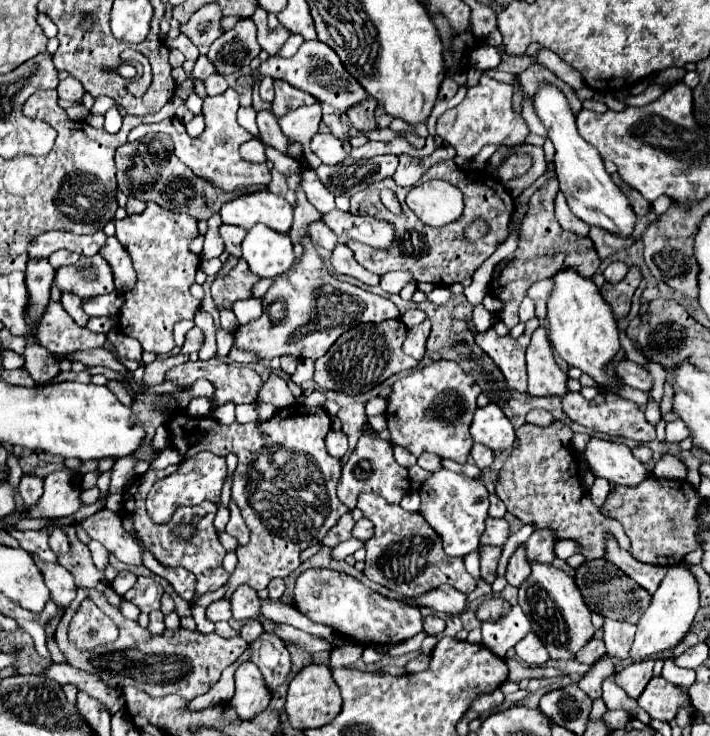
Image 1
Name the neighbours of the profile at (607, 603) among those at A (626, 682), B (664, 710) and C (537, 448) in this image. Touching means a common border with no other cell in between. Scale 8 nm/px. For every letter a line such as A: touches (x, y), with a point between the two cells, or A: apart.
A: apart
B: apart
C: touches (594, 558)

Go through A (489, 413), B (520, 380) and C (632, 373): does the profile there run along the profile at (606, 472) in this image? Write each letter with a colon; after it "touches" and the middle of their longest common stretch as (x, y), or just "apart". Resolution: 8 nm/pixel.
A: apart
B: apart
C: apart

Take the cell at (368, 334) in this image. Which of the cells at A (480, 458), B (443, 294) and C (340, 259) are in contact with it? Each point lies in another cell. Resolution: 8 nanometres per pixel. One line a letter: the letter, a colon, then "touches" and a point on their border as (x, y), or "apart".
A: apart
B: apart
C: apart

